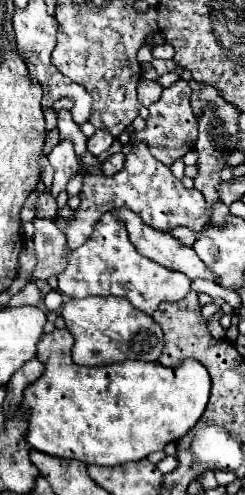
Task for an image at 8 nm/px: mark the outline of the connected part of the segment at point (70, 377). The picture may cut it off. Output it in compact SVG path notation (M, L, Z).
M55 328L37 344L37 358L45 364L45 370L35 382L25 388L21 406L31 412L25 440L39 452L113 468L127 462L137 462L155 450L163 450L165 444L185 436L205 412L211 380L207 368L193 358L185 358L177 368L165 368L159 362L141 360L125 360L101 368L85 368L77 366L71 360L71 348L73 336L67 328Z

